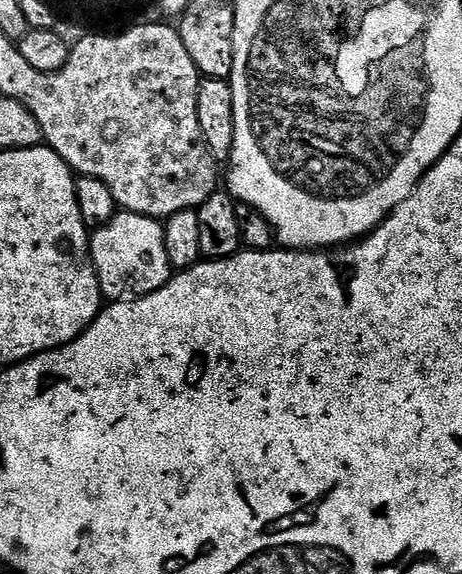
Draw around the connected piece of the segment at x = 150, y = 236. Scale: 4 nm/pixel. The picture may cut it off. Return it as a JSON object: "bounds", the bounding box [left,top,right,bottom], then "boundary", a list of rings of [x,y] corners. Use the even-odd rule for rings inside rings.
{"bounds":[90,210,173,301],"boundary":[[[120,210],[102,227],[94,228],[90,236],[91,260],[99,278],[99,288],[103,290],[103,298],[107,301],[130,301],[152,295],[157,289],[167,284],[173,274],[169,261],[169,253],[165,253],[164,224],[148,215],[138,215],[132,211]]]}

